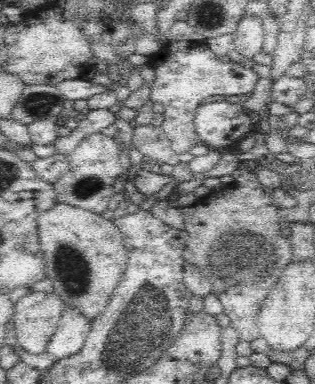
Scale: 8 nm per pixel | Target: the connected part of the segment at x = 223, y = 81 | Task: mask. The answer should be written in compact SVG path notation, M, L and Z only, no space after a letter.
M183 37L169 39L159 53L148 58L147 63L149 69L153 70L150 102L163 105L164 121L161 128L177 156L190 153L193 147L201 144L194 124L197 109L201 105L213 97L247 95L260 79L252 70L240 67L239 63L218 57L205 43L194 44Z

